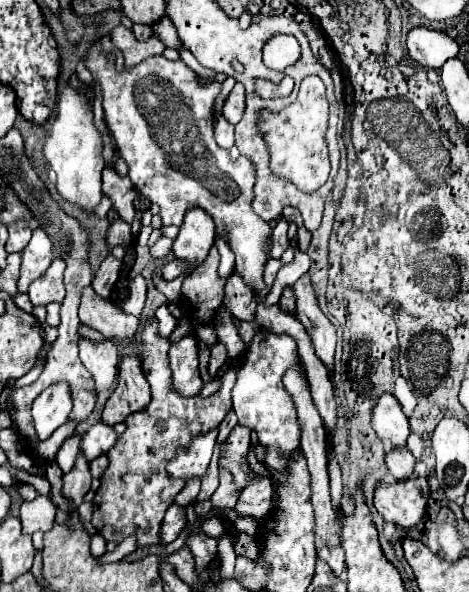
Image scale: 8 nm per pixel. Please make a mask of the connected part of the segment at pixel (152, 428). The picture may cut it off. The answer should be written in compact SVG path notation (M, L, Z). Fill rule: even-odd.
M151 318L147 322L141 336L143 336L143 350L141 350L141 354L143 354L143 372L145 372L145 378L151 386L151 404L143 412L131 414L125 420L127 430L119 436L117 444L107 452L109 466L103 472L101 486L95 492L93 518L91 518L91 524L95 526L97 534L101 534L105 538L105 542L121 544L121 540L125 540L129 536L135 536L137 538L137 548L165 546L159 540L161 520L163 520L167 508L173 504L175 496L185 486L185 484L181 484L181 480L173 480L169 476L169 472L165 472L165 464L169 464L169 460L173 460L173 452L177 452L177 444L189 444L189 436L193 436L193 432L209 432L209 430L217 428L221 424L225 414L232 408L231 391L238 373L236 367L228 368L224 372L225 375L221 377L222 385L220 389L209 398L199 398L199 396L183 398L171 388L171 370L169 370L169 360L167 360L167 350L171 346L171 342L167 338L157 336L157 320L155 318Z

